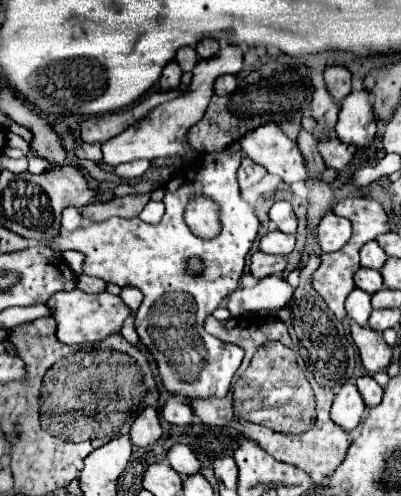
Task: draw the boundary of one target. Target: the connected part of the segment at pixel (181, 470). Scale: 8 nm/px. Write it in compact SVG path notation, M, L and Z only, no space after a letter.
M176 444L170 448L168 462L180 476L192 476L192 474L200 472L200 462L192 454L192 450L184 444Z

